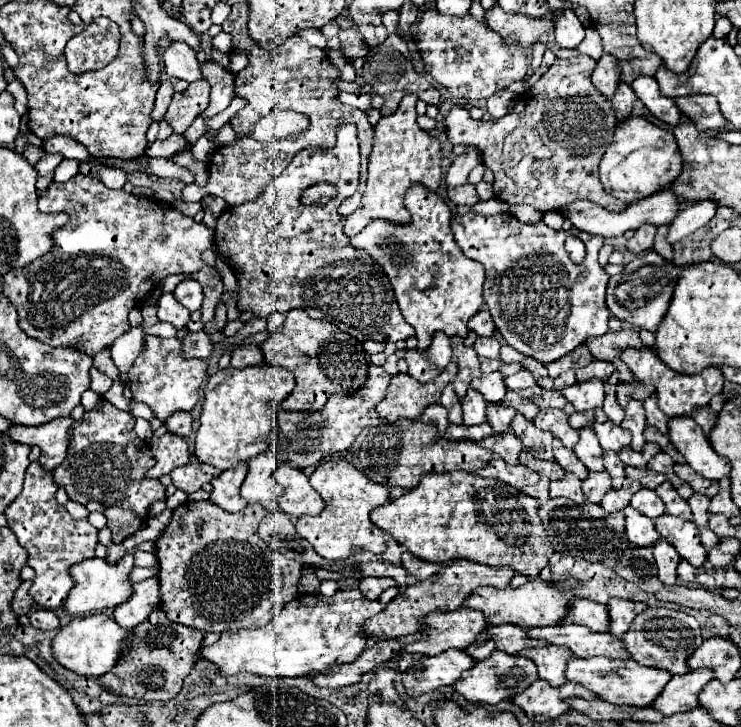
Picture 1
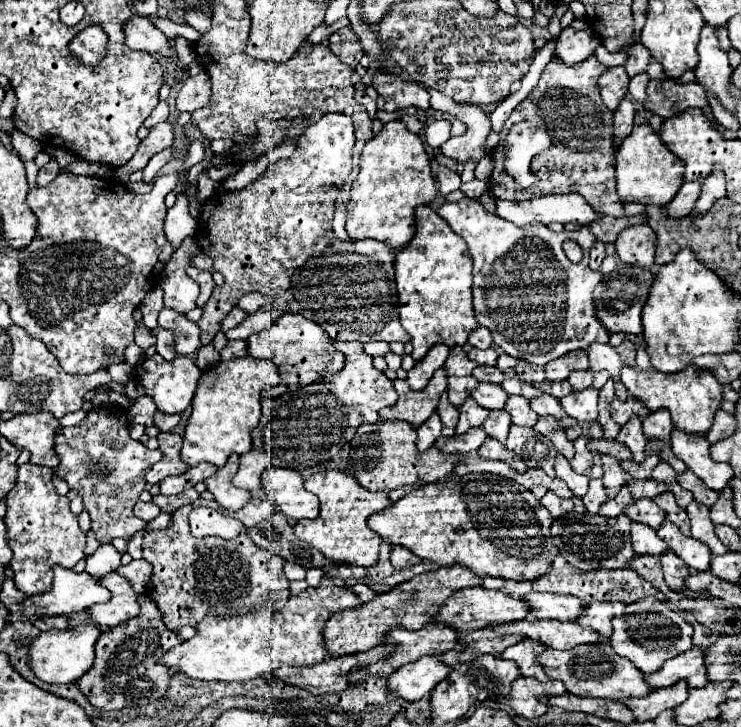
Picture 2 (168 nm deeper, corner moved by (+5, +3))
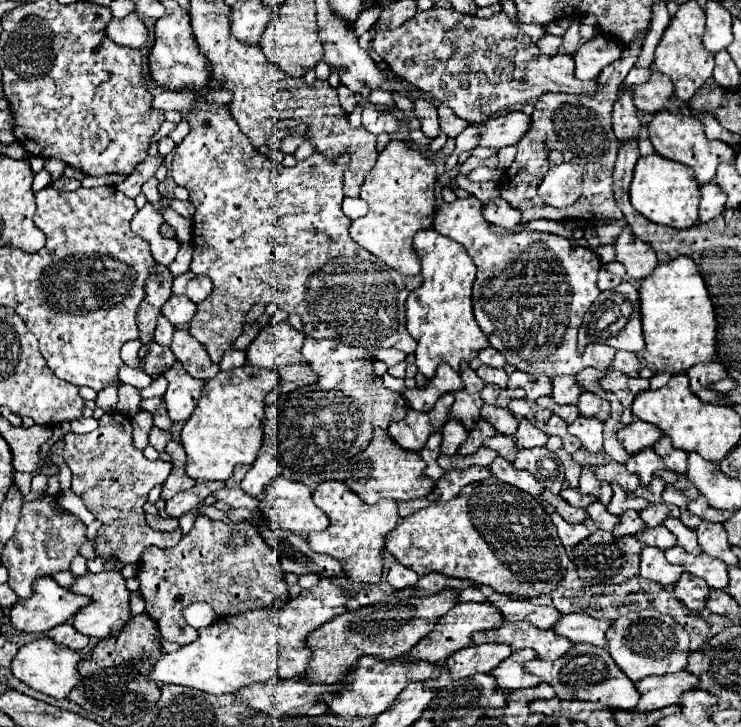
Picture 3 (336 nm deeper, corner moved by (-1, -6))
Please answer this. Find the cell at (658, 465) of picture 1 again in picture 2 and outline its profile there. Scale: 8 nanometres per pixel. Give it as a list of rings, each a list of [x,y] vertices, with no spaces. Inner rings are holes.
[[[659,462],[659,464],[655,466],[655,470],[653,470],[653,480],[665,482],[665,484],[673,484],[673,482],[677,482],[677,472],[675,472],[669,464]]]

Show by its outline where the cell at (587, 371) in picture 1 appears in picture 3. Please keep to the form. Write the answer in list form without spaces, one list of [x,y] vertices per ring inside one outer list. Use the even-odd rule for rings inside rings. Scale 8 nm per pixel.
[[[591,391],[581,393],[577,407],[579,407],[579,413],[585,417],[597,417],[601,421],[605,421],[609,417],[609,401],[601,399],[599,395],[595,395]]]

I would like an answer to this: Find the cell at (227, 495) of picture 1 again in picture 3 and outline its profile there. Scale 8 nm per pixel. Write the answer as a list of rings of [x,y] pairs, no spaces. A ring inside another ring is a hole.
[[[237,465],[233,477],[225,481],[225,487],[213,493],[215,499],[227,503],[231,509],[245,507],[245,509],[249,509],[249,511],[255,511],[257,505],[259,505],[259,501],[257,501],[255,497],[251,497],[251,495],[245,495],[245,493],[241,491],[241,487],[239,487],[239,483],[241,483],[241,479],[245,477],[247,471],[249,471],[249,465]]]

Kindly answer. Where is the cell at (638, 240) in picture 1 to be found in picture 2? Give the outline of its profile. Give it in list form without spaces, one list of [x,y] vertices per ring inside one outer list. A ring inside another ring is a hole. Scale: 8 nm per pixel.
[[[647,224],[627,226],[619,232],[615,250],[623,264],[649,270],[655,266],[655,232]]]

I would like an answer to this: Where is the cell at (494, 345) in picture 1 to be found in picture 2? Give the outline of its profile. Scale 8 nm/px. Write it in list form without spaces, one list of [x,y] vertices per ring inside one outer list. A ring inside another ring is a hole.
[[[473,348],[469,352],[469,358],[475,360],[477,364],[487,364],[487,366],[495,366],[497,364],[497,350],[495,348],[487,348],[487,350],[479,350],[479,348]]]

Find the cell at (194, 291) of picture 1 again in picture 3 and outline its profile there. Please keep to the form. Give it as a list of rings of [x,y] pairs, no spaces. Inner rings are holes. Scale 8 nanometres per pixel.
[[[171,295],[169,301],[161,307],[161,313],[173,323],[173,325],[183,325],[193,319],[197,313],[197,305],[185,297],[185,295]]]

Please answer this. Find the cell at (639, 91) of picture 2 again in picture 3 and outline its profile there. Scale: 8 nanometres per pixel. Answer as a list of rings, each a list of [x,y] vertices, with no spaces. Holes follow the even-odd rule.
[[[633,67],[629,71],[629,75],[625,77],[625,85],[643,85],[645,81],[649,79],[649,69],[639,69],[639,67]]]

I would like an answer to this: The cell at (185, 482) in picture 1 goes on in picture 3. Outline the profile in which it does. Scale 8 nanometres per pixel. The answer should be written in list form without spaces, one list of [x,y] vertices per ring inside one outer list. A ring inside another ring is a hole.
[[[197,481],[195,487],[191,487],[187,491],[181,491],[179,495],[171,497],[165,505],[165,511],[171,517],[181,517],[183,513],[191,511],[197,503],[201,503],[207,495],[211,495],[213,491],[217,491],[221,487],[223,487],[223,481]]]

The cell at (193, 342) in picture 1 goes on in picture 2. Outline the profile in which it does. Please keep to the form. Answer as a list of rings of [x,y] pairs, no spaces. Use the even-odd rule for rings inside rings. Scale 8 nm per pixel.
[[[155,328],[153,330],[153,334],[155,334],[155,338],[157,338],[157,352],[165,358],[165,360],[173,360],[175,356],[177,356],[177,352],[175,352],[175,348],[173,348],[173,334],[171,334],[171,330],[163,330],[163,328]]]

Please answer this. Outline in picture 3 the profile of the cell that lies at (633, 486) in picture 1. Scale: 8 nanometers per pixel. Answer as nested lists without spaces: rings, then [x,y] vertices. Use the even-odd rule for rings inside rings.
[[[629,509],[619,517],[619,523],[615,525],[613,535],[635,535],[637,531],[643,531],[643,529],[645,529],[645,523],[639,517],[639,513]]]

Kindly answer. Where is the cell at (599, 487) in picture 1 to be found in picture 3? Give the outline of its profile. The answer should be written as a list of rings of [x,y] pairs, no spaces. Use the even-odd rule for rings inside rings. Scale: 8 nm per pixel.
[[[601,501],[591,503],[591,505],[587,507],[587,513],[589,513],[589,517],[593,519],[593,523],[595,523],[599,529],[603,529],[603,531],[613,531],[613,527],[617,525],[617,519],[619,519],[617,515],[609,513],[607,507],[605,507]]]

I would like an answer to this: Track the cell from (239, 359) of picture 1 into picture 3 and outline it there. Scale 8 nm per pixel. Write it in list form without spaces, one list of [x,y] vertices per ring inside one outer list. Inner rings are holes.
[[[229,349],[229,351],[227,351],[227,355],[223,355],[223,359],[221,359],[219,367],[229,371],[229,369],[235,369],[235,367],[243,367],[245,363],[247,363],[247,355],[245,355],[245,351]]]

